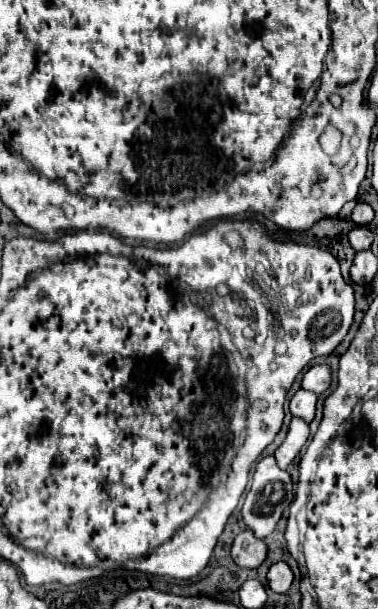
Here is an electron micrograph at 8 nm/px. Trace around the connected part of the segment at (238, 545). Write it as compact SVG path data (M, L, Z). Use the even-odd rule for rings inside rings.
M243 530L235 536L231 546L231 558L241 568L259 568L267 556L267 546L257 540L251 530Z

